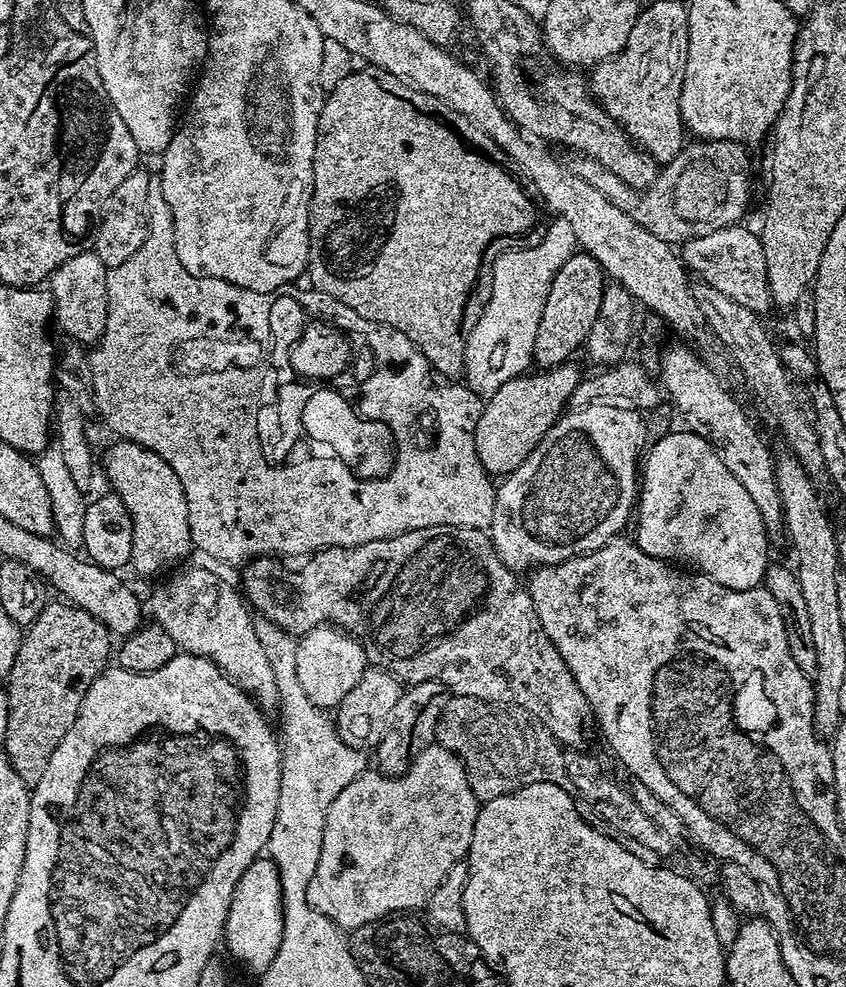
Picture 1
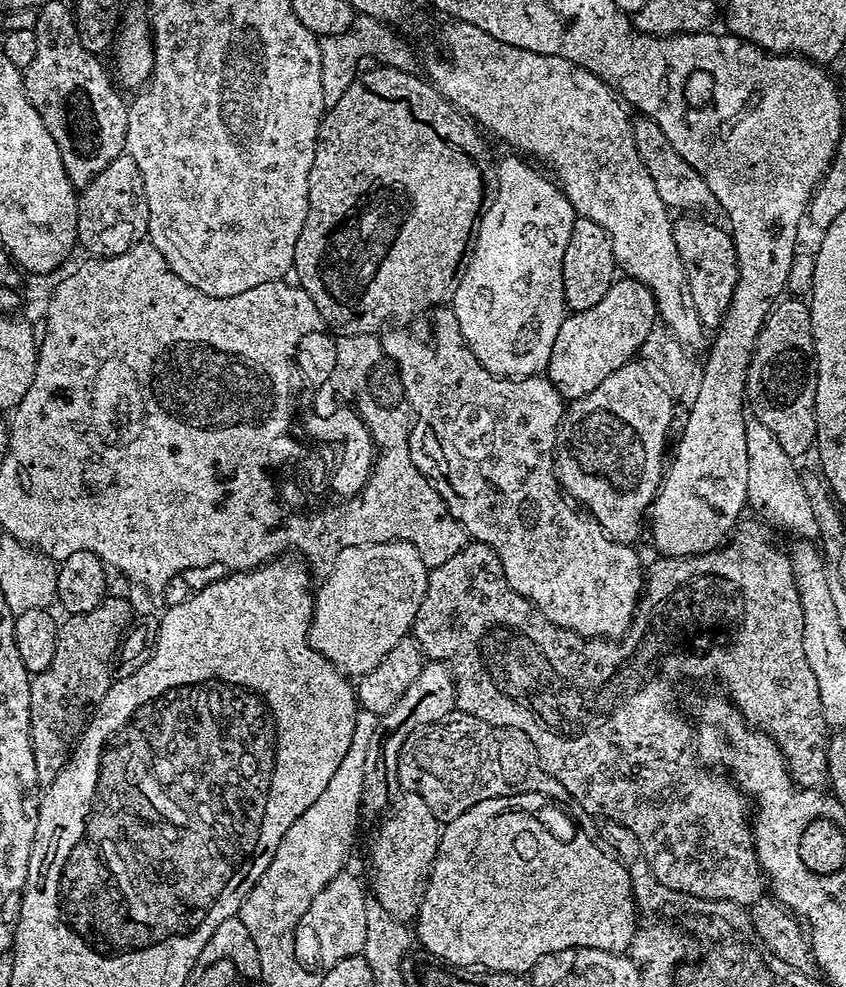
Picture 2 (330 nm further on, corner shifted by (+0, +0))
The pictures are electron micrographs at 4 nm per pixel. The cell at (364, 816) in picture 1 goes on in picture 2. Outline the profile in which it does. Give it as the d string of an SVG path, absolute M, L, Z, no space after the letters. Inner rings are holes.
M348 870L341 871L324 889L317 894L314 902L306 910L302 921L302 935L299 937L298 944L301 949L304 948L310 955L316 956L321 969L334 966L342 962L342 958L361 955L361 948L366 942L366 888L360 885L360 880L356 876L351 876Z

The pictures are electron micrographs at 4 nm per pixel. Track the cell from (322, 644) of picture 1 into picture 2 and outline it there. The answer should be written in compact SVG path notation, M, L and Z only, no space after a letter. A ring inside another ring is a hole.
M391 540L385 544L350 546L346 550L342 550L336 561L333 562L328 575L319 581L320 589L317 587L314 592L312 625L308 628L308 641L312 644L314 651L322 654L335 668L349 678L359 678L365 676L370 670L374 670L374 666L378 666L378 662L382 662L382 658L386 658L386 654L390 654L390 650L394 650L396 643L409 635L412 624L416 621L418 610L422 606L422 598L426 594L429 571L430 569L422 562L422 558L418 558L418 550L414 550L414 546L410 546L401 540Z

